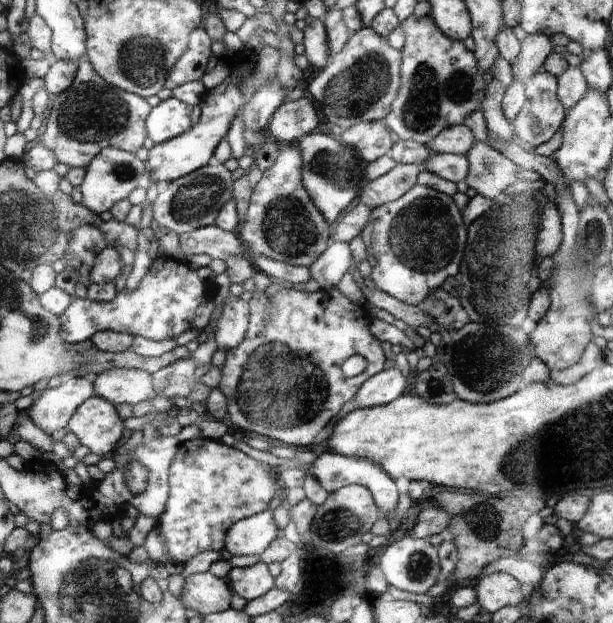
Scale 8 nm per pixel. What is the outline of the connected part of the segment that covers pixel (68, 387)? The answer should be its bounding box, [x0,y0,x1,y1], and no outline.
[33,375,94,434]

